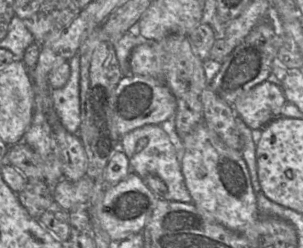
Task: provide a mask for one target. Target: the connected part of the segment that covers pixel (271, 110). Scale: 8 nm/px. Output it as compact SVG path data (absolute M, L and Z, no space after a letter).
M267 80L239 98L233 106L238 117L241 117L250 129L260 131L273 119L282 116L281 112L286 103L281 86Z

